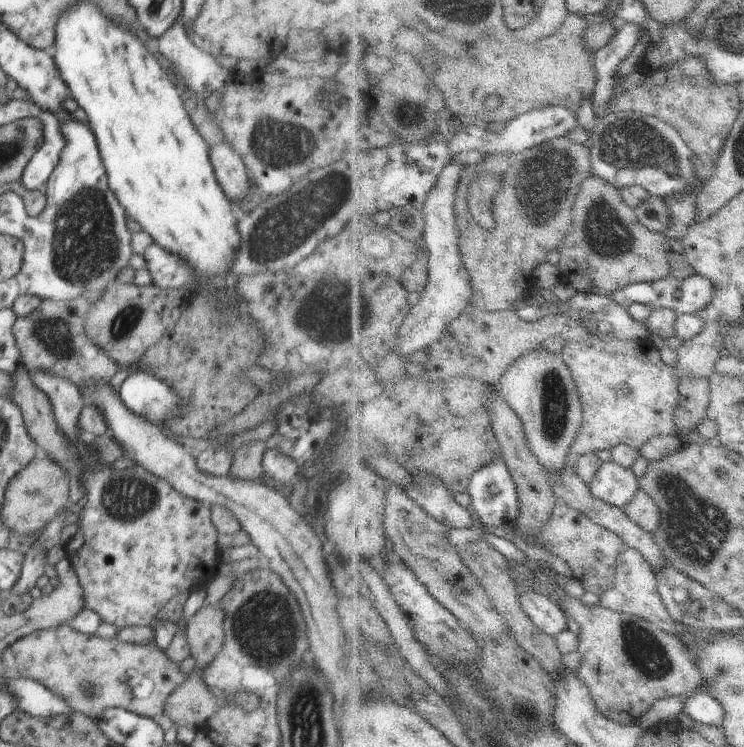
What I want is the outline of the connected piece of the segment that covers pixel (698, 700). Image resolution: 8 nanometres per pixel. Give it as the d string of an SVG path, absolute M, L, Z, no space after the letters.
M710 692L696 694L688 699L683 708L694 721L719 727L726 726L728 710L719 700L712 697Z

